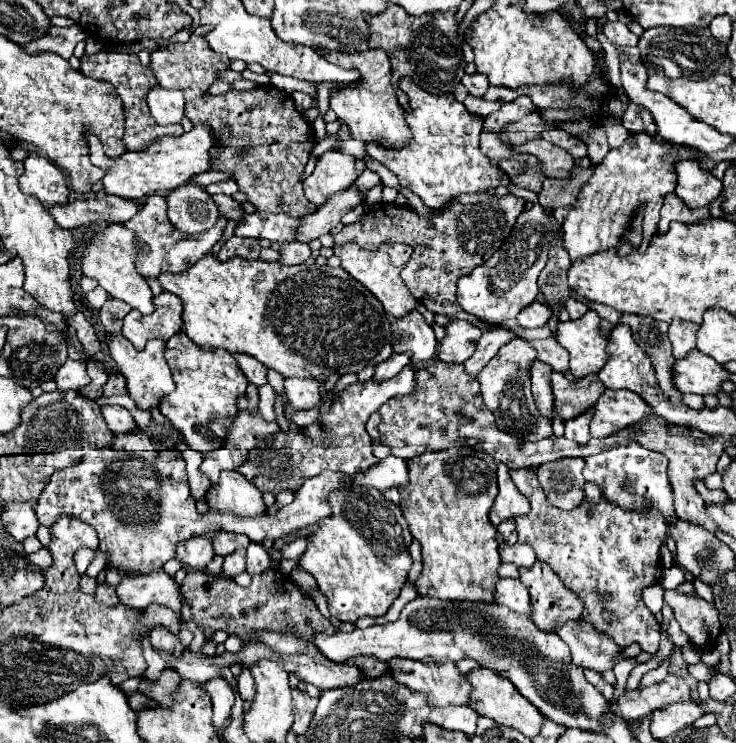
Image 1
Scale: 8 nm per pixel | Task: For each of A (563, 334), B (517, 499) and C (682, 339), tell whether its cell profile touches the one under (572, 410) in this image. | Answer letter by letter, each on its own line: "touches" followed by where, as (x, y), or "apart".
A: touches (588, 373)
B: apart
C: apart

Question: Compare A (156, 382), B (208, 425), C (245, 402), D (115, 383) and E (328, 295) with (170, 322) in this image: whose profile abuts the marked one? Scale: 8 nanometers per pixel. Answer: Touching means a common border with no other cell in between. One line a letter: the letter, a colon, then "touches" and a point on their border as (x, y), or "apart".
A: touches (145, 344)
B: touches (173, 334)
C: apart
D: apart
E: touches (181, 303)

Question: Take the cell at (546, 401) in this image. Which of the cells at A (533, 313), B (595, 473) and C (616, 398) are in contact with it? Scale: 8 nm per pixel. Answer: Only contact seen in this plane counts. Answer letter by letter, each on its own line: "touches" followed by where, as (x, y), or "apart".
A: apart
B: apart
C: apart

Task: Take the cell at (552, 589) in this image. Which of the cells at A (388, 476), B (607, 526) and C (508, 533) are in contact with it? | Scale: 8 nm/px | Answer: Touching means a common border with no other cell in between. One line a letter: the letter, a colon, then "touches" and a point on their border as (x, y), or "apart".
A: apart
B: touches (564, 585)
C: apart

